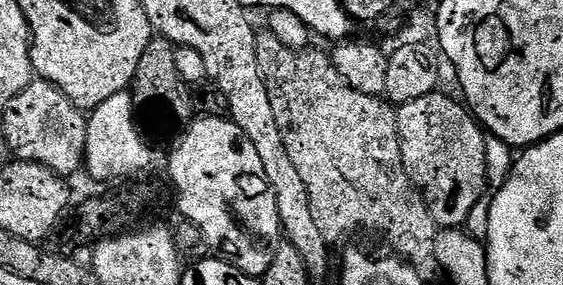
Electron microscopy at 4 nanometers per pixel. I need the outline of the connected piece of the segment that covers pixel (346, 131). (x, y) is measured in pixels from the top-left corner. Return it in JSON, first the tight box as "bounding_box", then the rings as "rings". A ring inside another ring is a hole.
{"bounding_box":[256,30,438,266],"rings":[[[267,30],[257,31],[256,53],[258,54],[258,70],[262,74],[262,82],[266,82],[266,94],[270,94],[270,106],[274,108],[274,122],[278,124],[278,130],[282,134],[282,142],[286,146],[286,154],[290,154],[290,162],[294,162],[294,170],[298,170],[298,175],[302,178],[302,186],[306,186],[308,206],[310,214],[314,216],[314,223],[318,226],[318,234],[322,234],[322,238],[328,245],[336,246],[339,240],[344,240],[347,236],[354,235],[355,232],[373,232],[374,235],[381,236],[393,248],[389,249],[399,259],[413,266],[420,266],[423,260],[431,261],[433,259],[432,251],[434,250],[438,225],[434,222],[424,197],[417,192],[416,187],[412,185],[411,178],[408,177],[404,169],[400,139],[398,138],[398,126],[396,125],[396,112],[393,105],[381,97],[362,94],[358,90],[354,90],[342,78],[342,74],[338,74],[338,70],[332,65],[331,55],[327,51],[312,51],[287,48],[282,46],[282,42],[278,42],[278,38],[274,38],[272,32]]]}

